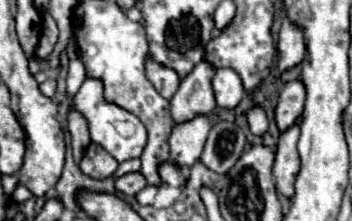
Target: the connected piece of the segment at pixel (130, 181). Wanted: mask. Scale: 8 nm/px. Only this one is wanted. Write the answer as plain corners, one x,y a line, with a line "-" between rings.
141,171
127,173
127,175
119,177
117,183
115,183
117,191
121,191
121,193
125,193
125,195
137,195
145,185
147,185
147,181
145,181
145,177
143,177

